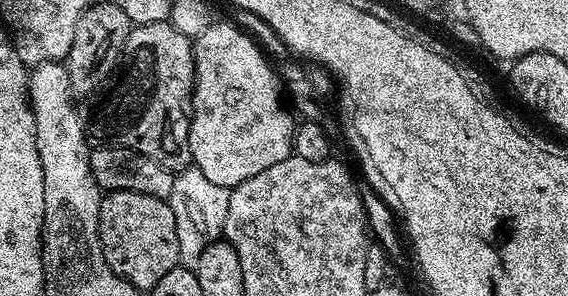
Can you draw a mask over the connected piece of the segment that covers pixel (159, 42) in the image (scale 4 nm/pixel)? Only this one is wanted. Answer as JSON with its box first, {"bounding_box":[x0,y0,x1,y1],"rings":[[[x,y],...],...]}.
{"bounding_box":[83,20,195,174],"rings":[[[170,20],[136,25],[121,46],[123,54],[111,73],[111,78],[98,91],[90,94],[91,102],[83,117],[83,130],[88,142],[117,145],[132,149],[177,174],[192,168],[189,151],[189,127],[191,126],[191,92],[195,90],[195,51],[192,38],[181,35]]]}

